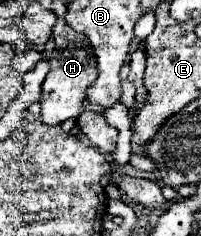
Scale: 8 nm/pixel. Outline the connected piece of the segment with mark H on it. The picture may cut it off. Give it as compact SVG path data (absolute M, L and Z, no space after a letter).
M55 26L53 30L55 38L55 50L51 54L51 70L43 82L43 92L41 92L41 120L45 124L61 124L67 118L77 118L85 108L83 100L87 96L87 90L91 82L95 82L97 72L95 72L95 54L89 44L89 40L75 32L73 28L65 26Z

